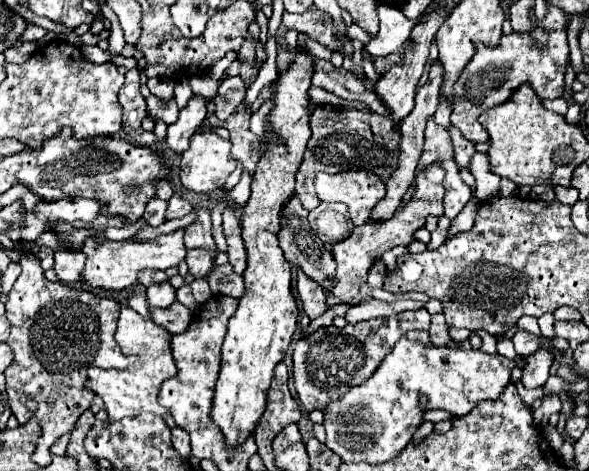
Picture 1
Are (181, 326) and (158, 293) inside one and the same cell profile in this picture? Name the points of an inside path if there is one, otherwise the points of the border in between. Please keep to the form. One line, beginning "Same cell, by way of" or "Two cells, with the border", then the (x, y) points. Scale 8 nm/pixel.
Two cells, with the border (150, 305), (162, 309), (169, 308), (169, 306), (171, 306), (171, 304), (173, 304), (173, 302), (176, 299)

